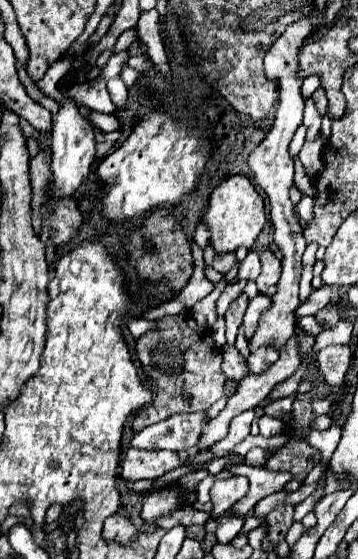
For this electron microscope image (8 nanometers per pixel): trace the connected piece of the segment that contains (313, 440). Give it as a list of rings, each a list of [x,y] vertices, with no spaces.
[[[330,425],[328,429],[324,431],[314,431],[310,437],[308,437],[308,443],[312,447],[316,447],[322,455],[322,465],[324,465],[324,473],[328,471],[328,463],[330,463],[330,455],[334,453],[334,447],[338,445],[338,439],[340,439],[340,427],[338,425]]]

